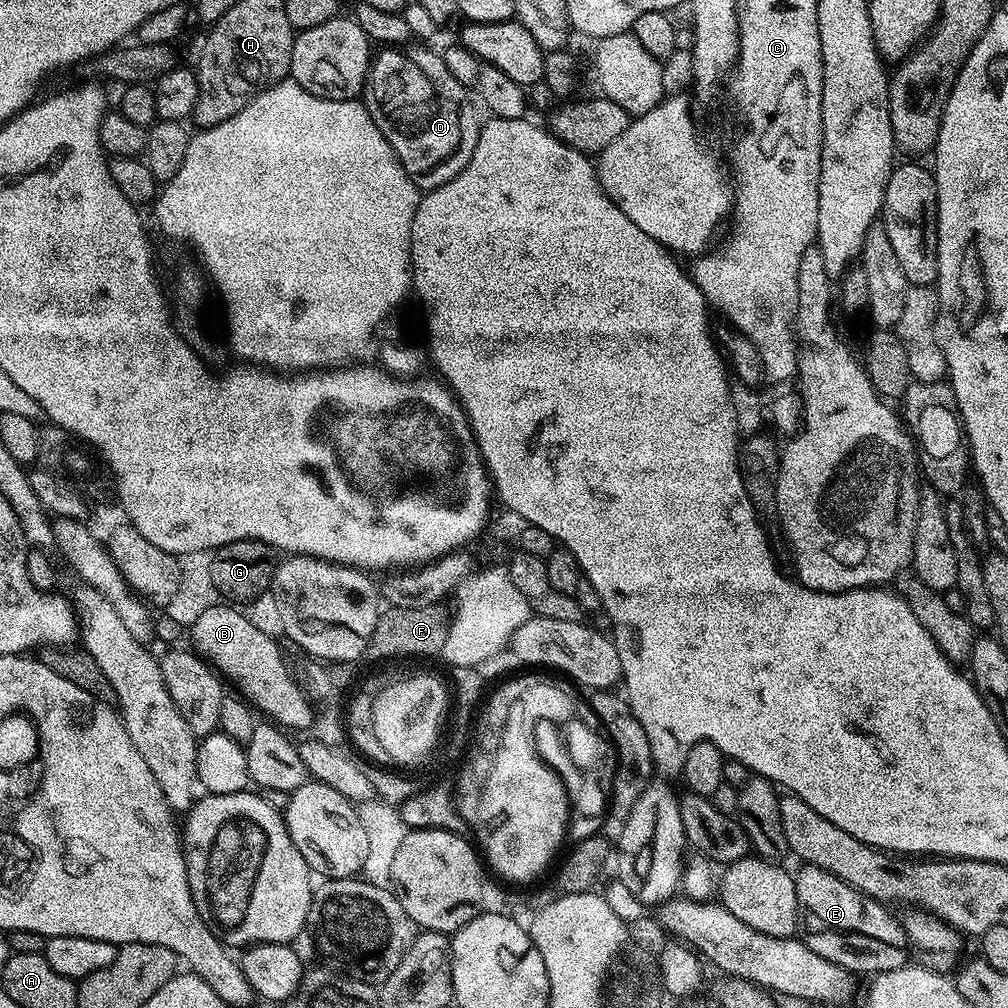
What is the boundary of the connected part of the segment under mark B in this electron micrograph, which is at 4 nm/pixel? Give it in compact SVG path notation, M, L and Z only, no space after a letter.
M215 602L208 610L204 610L190 627L192 640L196 643L195 651L219 669L225 677L228 675L237 680L245 692L243 695L252 701L261 713L264 711L270 715L267 717L277 725L286 730L311 729L314 705L308 699L301 681L299 684L292 677L292 672L284 661L283 650L276 645L274 637L267 636L254 621L247 620L236 608L239 607Z

